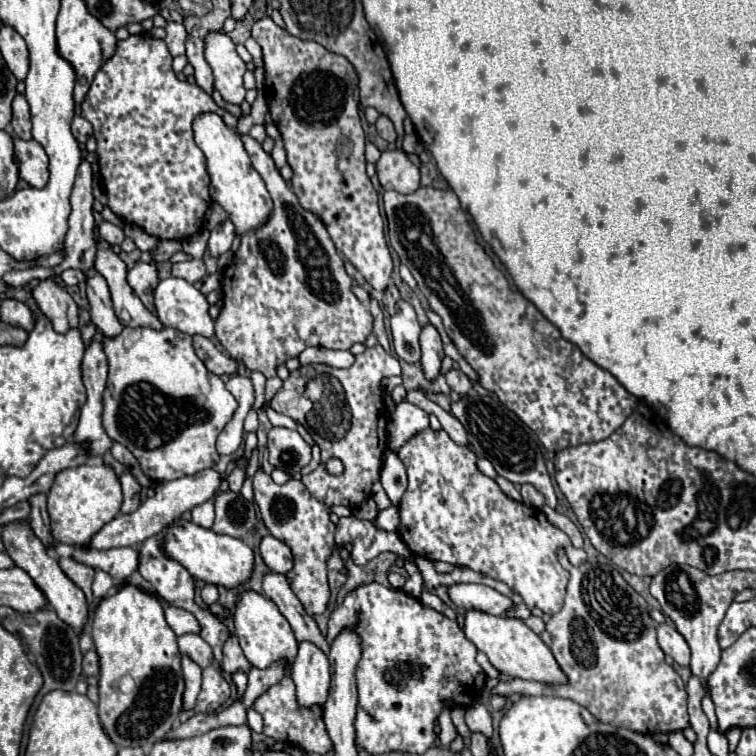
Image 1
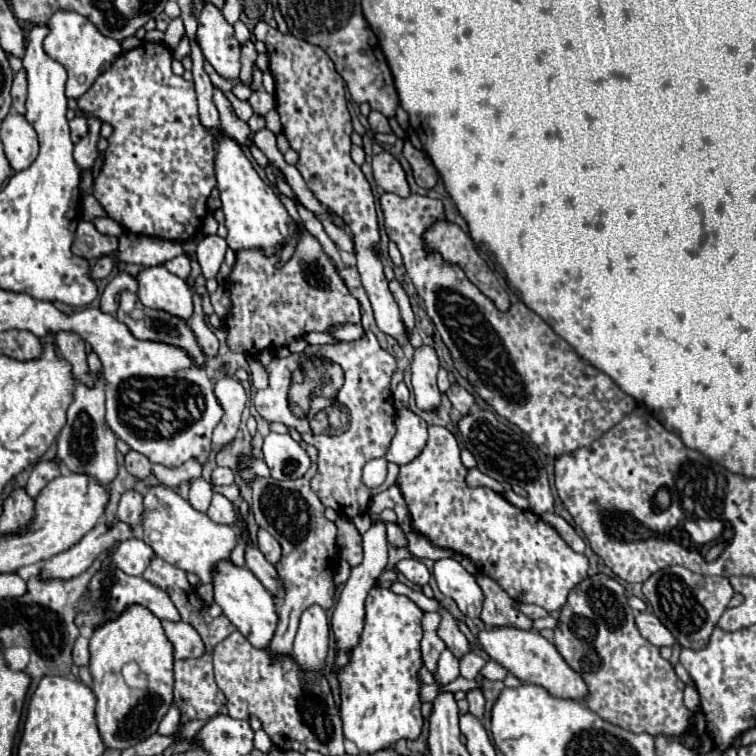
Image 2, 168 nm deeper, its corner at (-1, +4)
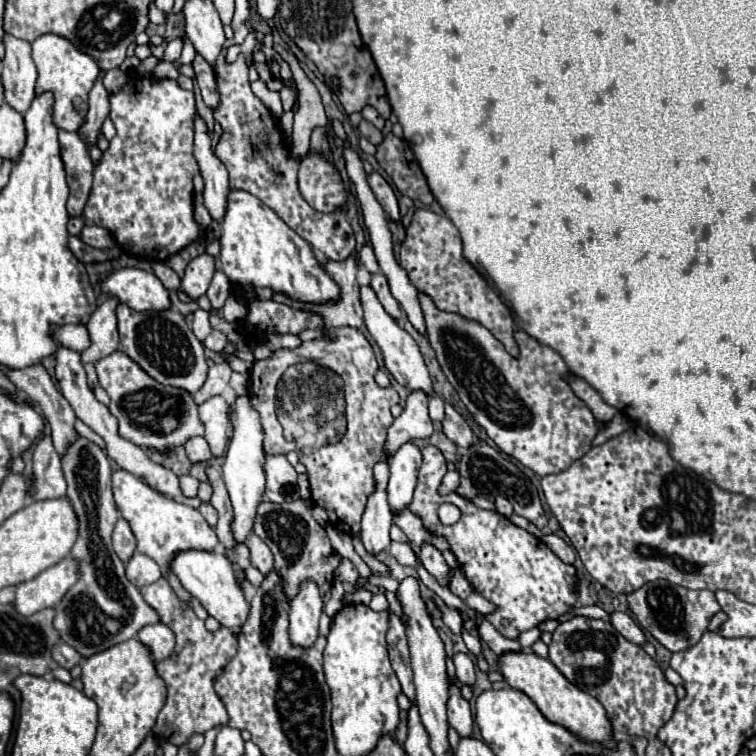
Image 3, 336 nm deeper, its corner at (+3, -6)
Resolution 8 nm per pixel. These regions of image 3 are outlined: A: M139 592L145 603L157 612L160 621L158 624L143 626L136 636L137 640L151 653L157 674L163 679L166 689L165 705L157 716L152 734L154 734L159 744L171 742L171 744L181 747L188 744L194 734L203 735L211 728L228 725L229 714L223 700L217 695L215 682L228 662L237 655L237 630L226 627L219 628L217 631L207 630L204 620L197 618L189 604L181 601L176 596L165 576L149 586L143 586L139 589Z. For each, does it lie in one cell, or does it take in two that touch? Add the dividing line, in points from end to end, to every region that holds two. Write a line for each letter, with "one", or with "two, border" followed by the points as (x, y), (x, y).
A: two, border (160, 622), (164, 623), (174, 635), (174, 648), (166, 657), (154, 661)

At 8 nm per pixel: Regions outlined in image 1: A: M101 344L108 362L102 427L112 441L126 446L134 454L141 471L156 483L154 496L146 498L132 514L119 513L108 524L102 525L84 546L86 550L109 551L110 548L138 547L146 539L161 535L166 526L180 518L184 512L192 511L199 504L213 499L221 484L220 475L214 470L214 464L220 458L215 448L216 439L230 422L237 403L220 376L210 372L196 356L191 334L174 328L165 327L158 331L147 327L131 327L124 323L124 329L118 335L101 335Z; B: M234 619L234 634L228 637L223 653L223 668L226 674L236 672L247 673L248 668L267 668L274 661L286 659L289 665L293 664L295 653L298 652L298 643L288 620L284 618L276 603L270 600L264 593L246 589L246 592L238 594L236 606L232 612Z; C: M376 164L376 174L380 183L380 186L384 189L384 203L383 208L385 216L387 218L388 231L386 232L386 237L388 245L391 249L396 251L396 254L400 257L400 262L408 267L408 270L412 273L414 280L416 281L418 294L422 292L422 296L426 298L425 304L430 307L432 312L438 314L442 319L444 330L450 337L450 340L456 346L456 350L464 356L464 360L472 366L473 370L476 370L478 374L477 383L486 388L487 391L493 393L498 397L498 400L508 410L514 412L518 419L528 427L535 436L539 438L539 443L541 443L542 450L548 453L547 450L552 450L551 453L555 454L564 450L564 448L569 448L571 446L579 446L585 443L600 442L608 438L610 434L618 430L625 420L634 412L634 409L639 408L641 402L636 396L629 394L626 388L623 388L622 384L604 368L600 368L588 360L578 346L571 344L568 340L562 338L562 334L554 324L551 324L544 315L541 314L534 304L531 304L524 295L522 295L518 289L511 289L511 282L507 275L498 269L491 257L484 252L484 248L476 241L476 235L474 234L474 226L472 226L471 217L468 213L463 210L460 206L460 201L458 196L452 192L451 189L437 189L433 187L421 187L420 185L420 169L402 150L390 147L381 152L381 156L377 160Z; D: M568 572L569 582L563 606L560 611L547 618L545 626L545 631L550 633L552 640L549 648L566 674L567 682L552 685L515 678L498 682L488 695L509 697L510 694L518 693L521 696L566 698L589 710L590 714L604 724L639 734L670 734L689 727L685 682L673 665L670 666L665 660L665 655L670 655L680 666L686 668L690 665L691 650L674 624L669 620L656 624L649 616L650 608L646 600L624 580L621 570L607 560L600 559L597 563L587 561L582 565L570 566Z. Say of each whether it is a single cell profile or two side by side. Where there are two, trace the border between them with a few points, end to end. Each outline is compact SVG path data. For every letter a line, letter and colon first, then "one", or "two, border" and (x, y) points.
A: two, border (213, 469), (208, 467), (189, 475), (162, 480), (156, 483)
B: two, border (234, 635), (237, 637), (242, 654), (251, 666)
C: two, border (420, 187), (410, 193), (400, 193), (393, 190), (385, 191)
D: two, border (656, 624), (654, 630), (657, 645), (664, 655)

